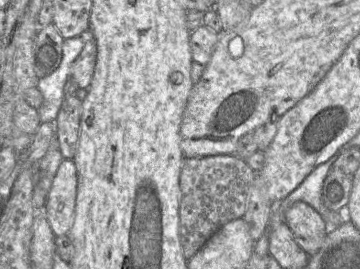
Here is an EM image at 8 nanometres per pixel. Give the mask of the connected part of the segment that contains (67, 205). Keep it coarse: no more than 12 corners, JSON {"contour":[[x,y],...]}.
{"contour":[[60,163],[44,207],[56,236],[74,221],[77,170]]}

